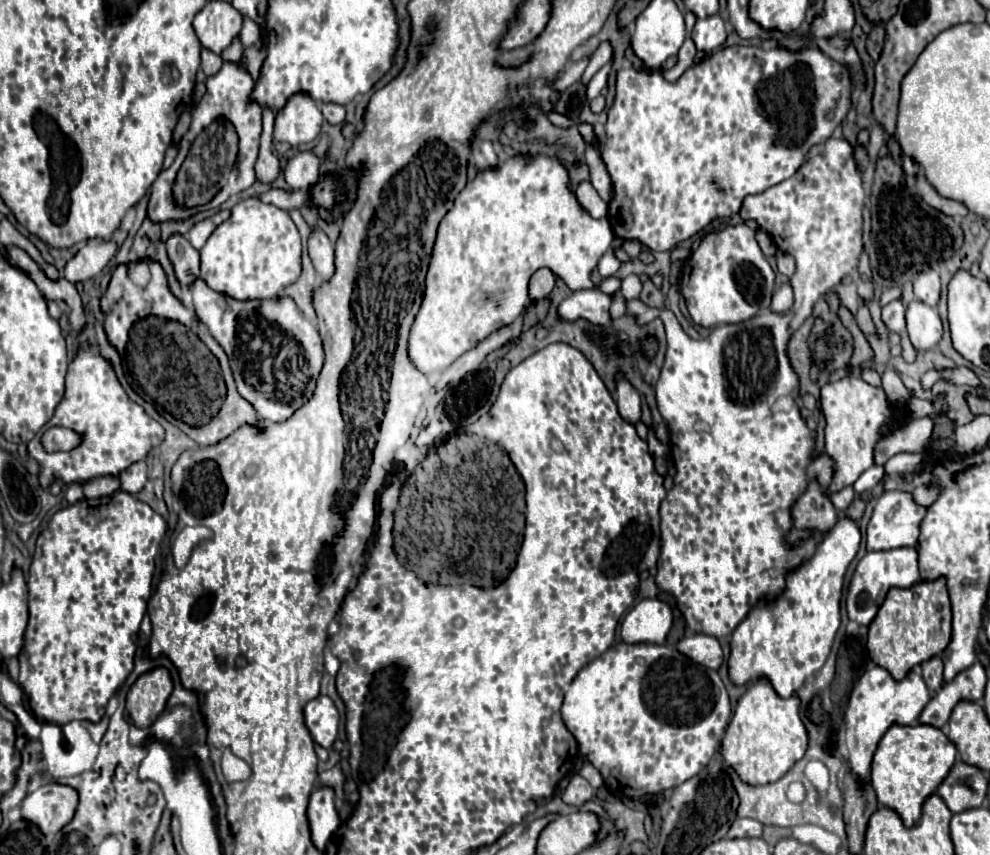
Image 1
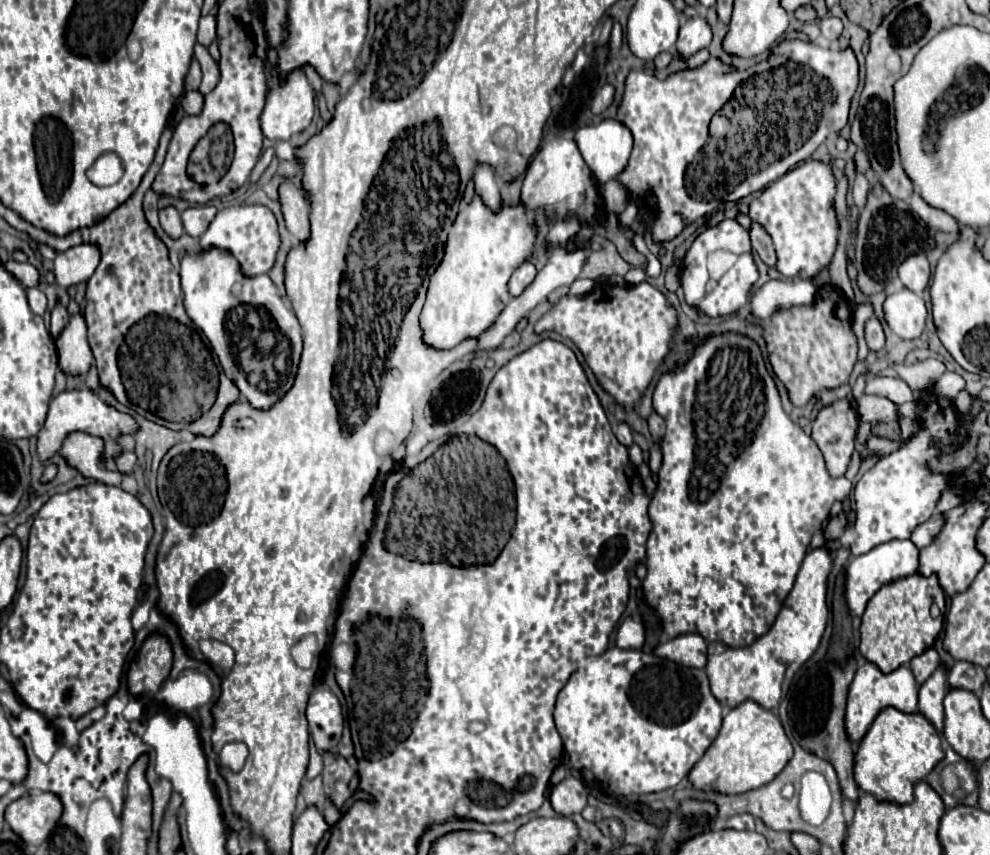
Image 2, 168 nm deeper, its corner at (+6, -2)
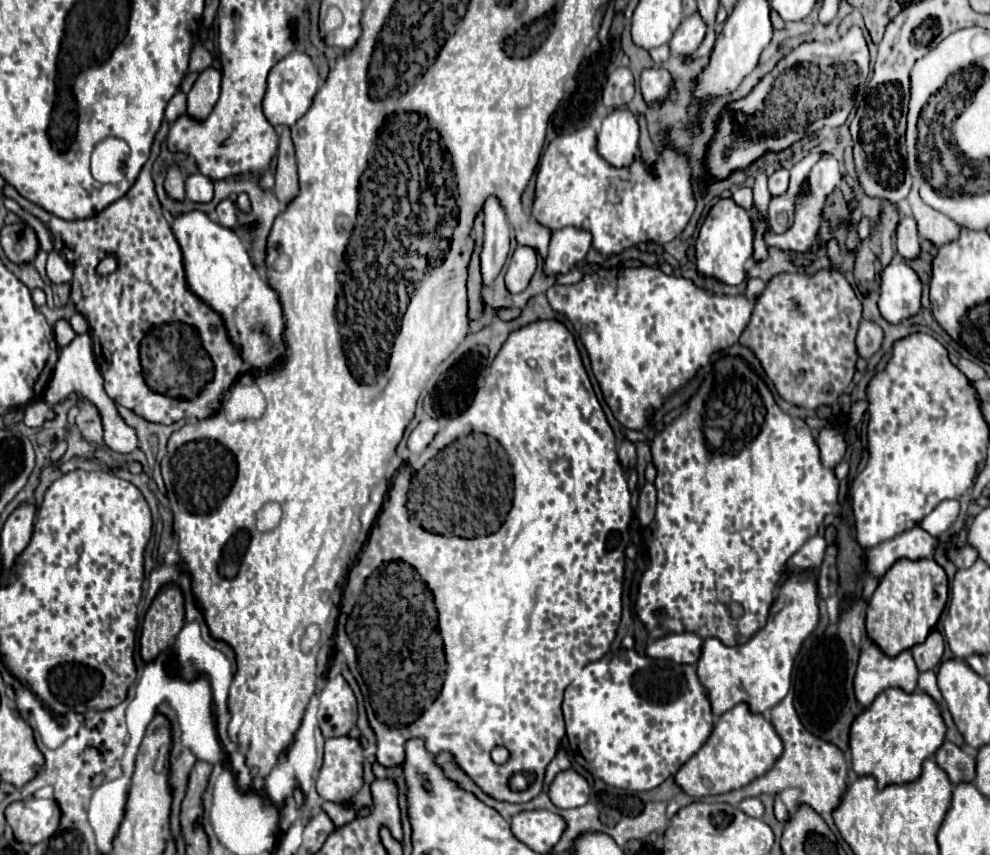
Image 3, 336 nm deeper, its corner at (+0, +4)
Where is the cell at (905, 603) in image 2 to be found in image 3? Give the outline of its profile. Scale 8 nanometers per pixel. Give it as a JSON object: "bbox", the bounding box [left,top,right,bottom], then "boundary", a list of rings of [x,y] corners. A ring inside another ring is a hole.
{"bbox":[866,560,948,656],"boundary":[[[898,560],[880,580],[868,602],[866,628],[870,640],[888,656],[898,656],[916,644],[922,644],[934,630],[948,598],[946,572],[934,560]]]}

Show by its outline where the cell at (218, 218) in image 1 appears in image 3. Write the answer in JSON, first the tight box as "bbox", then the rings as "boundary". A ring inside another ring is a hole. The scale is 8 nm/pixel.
{"bbox":[186,174,214,202],"boundary":[[[194,174],[186,178],[186,198],[192,202],[210,202],[214,198],[212,180],[202,174]]]}

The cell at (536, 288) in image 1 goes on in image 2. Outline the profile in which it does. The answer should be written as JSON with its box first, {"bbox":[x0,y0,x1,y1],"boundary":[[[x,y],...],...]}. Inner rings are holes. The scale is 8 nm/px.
{"bbox":[508,262,536,298],"boundary":[[[522,262],[522,264],[514,270],[514,274],[512,274],[512,278],[510,278],[510,284],[508,284],[510,296],[512,296],[512,298],[520,296],[520,294],[524,292],[524,288],[534,280],[534,276],[536,276],[534,264],[532,264],[532,262]]]}

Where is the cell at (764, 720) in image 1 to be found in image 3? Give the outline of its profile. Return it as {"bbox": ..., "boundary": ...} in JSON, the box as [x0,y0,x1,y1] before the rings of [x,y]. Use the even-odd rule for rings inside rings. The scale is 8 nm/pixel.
{"bbox":[676,704,784,798],"boundary":[[[738,704],[718,718],[708,742],[678,770],[676,784],[694,798],[726,794],[764,776],[782,752],[784,744],[772,722],[762,714],[754,714],[748,704]]]}

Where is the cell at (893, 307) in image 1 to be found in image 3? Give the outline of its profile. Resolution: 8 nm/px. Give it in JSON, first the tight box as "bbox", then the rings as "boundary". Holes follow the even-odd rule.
{"bbox":[856,320,884,360],"boundary":[[[862,320],[860,322],[856,344],[858,344],[858,354],[862,358],[868,360],[870,356],[874,356],[880,350],[882,340],[884,340],[884,332],[874,320]]]}

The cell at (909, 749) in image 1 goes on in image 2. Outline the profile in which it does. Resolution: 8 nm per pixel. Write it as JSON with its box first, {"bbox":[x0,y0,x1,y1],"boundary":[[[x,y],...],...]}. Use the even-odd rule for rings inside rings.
{"bbox":[854,708,944,804],"boundary":[[[884,708],[874,718],[870,730],[858,742],[854,754],[854,780],[860,790],[872,794],[876,800],[890,800],[908,804],[914,800],[912,792],[918,780],[944,758],[940,736],[936,728],[920,712],[900,712],[896,708]]]}

